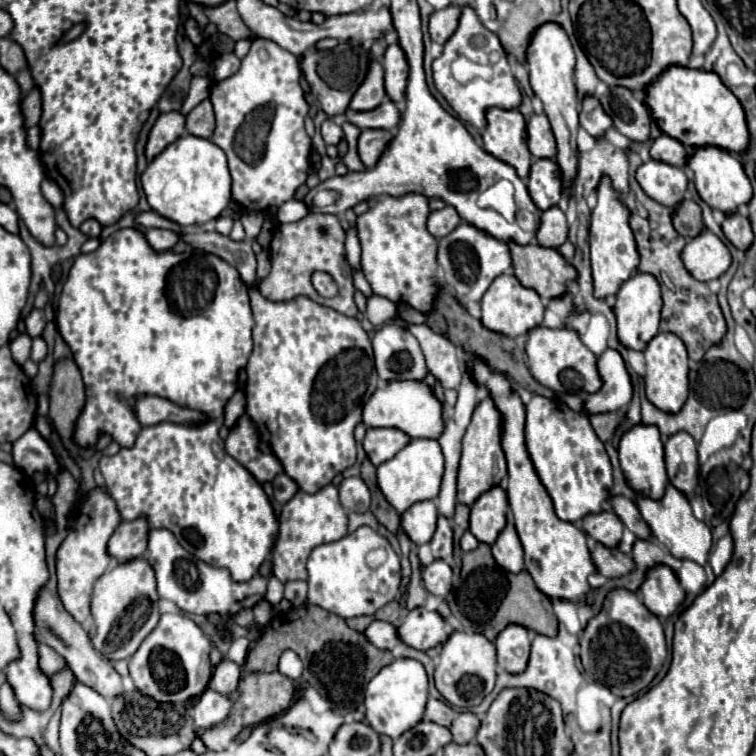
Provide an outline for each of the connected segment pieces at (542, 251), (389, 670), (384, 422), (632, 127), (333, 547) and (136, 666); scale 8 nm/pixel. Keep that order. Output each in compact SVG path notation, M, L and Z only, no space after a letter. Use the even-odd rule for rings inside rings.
M510 241L508 247L518 281L544 299L560 297L566 291L564 283L576 279L576 271L564 263L558 249L546 249L534 243L516 245L514 241Z
M394 659L366 685L364 697L366 721L376 733L396 739L422 719L426 695L428 695L428 677L422 663L416 659Z
M390 379L378 387L364 405L362 421L366 427L394 427L404 431L410 439L440 439L444 433L444 403L428 387L426 381L396 381Z
M610 87L608 93L604 93L602 97L598 97L602 103L602 109L606 111L608 117L612 117L614 127L626 135L630 141L646 141L650 135L650 113L644 105L644 97L642 91L630 91L626 87Z
M358 527L354 533L342 537L340 541L316 547L308 557L308 601L336 613L338 617L358 617L374 615L388 601L398 597L400 587L400 559L390 547L390 543L372 531L370 527ZM384 547L388 551L388 561L378 569L370 569L364 563L368 551Z
M164 613L156 629L132 655L128 667L136 689L140 689L144 695L154 697L156 701L186 701L202 695L212 677L210 639L184 613Z

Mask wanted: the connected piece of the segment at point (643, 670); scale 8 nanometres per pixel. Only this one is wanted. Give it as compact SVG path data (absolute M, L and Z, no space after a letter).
M614 589L606 595L600 613L588 621L580 647L586 675L618 697L632 697L646 689L666 659L662 623L646 609L640 597L628 589Z

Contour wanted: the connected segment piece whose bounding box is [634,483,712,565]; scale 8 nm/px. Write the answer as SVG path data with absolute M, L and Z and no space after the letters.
M668 483L662 499L650 499L642 493L636 493L634 501L636 501L636 507L638 507L642 519L648 523L652 537L656 537L660 543L664 543L674 557L690 559L690 561L696 561L698 565L708 563L708 553L712 547L712 533L702 521L694 519L690 501L682 491L678 491L672 483Z

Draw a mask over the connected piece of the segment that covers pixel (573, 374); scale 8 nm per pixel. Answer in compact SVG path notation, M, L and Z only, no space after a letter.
M536 327L528 331L528 337L530 339L526 343L526 353L528 353L528 363L530 363L530 373L540 385L556 393L576 393L576 395L594 393L600 389L602 381L596 371L596 357L576 337L574 331Z

